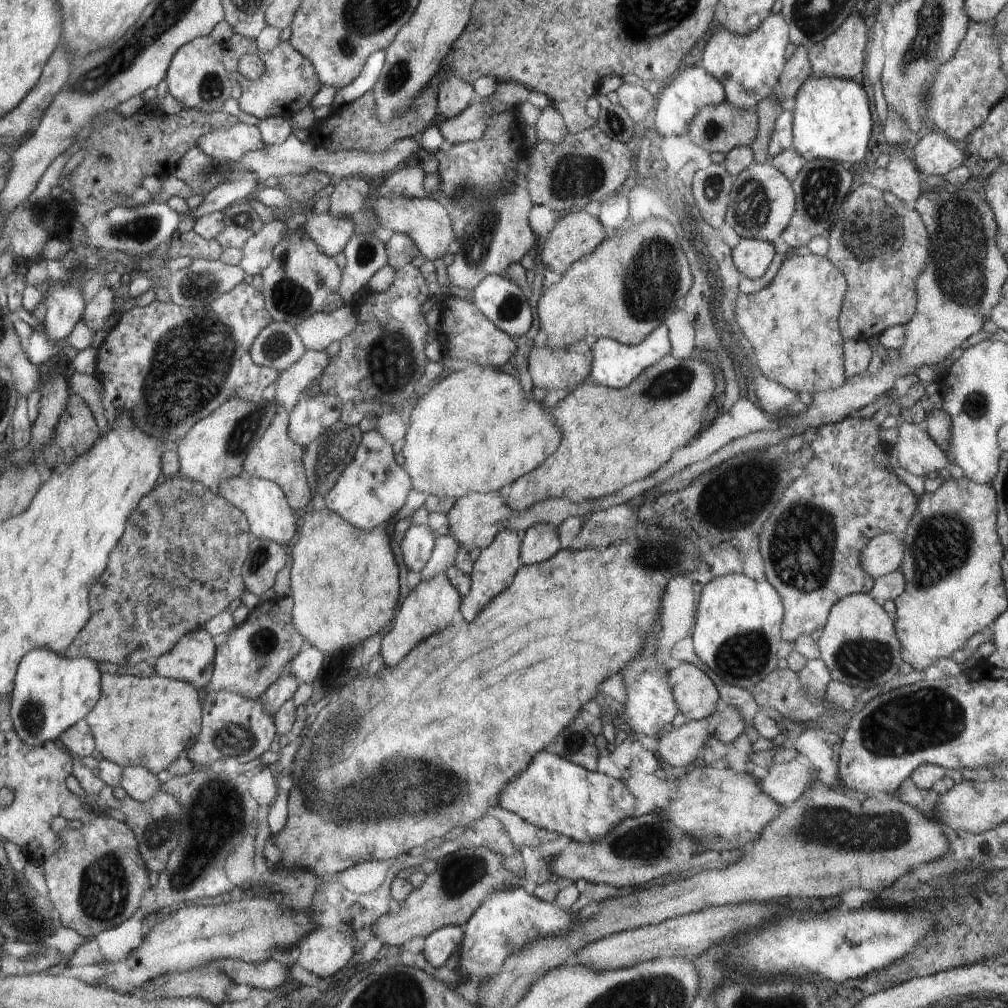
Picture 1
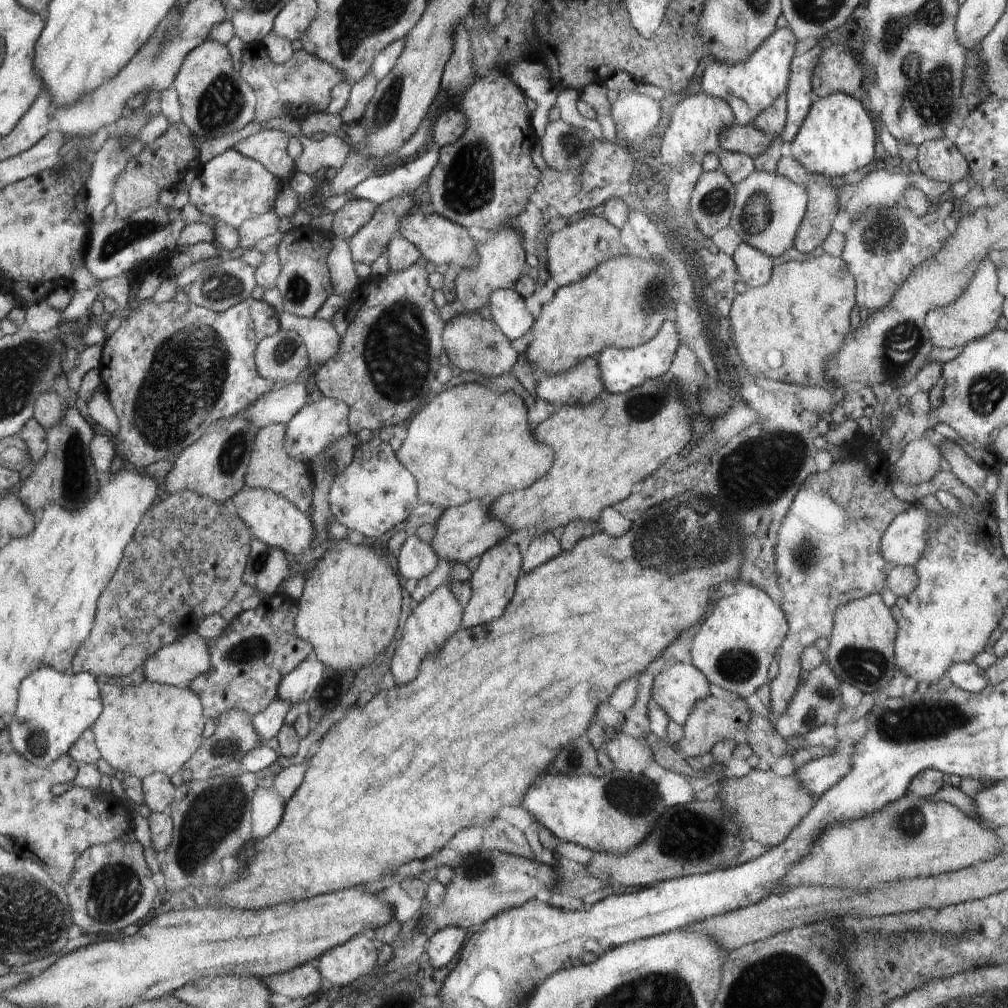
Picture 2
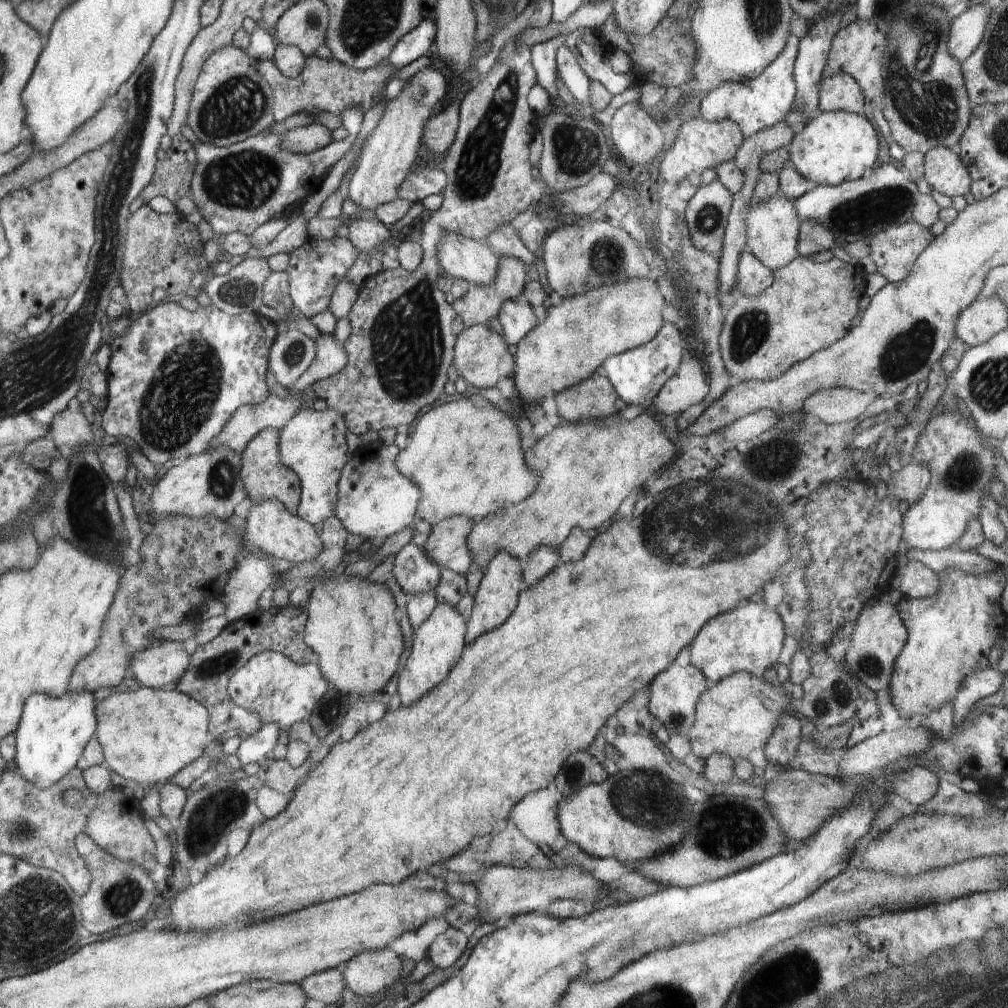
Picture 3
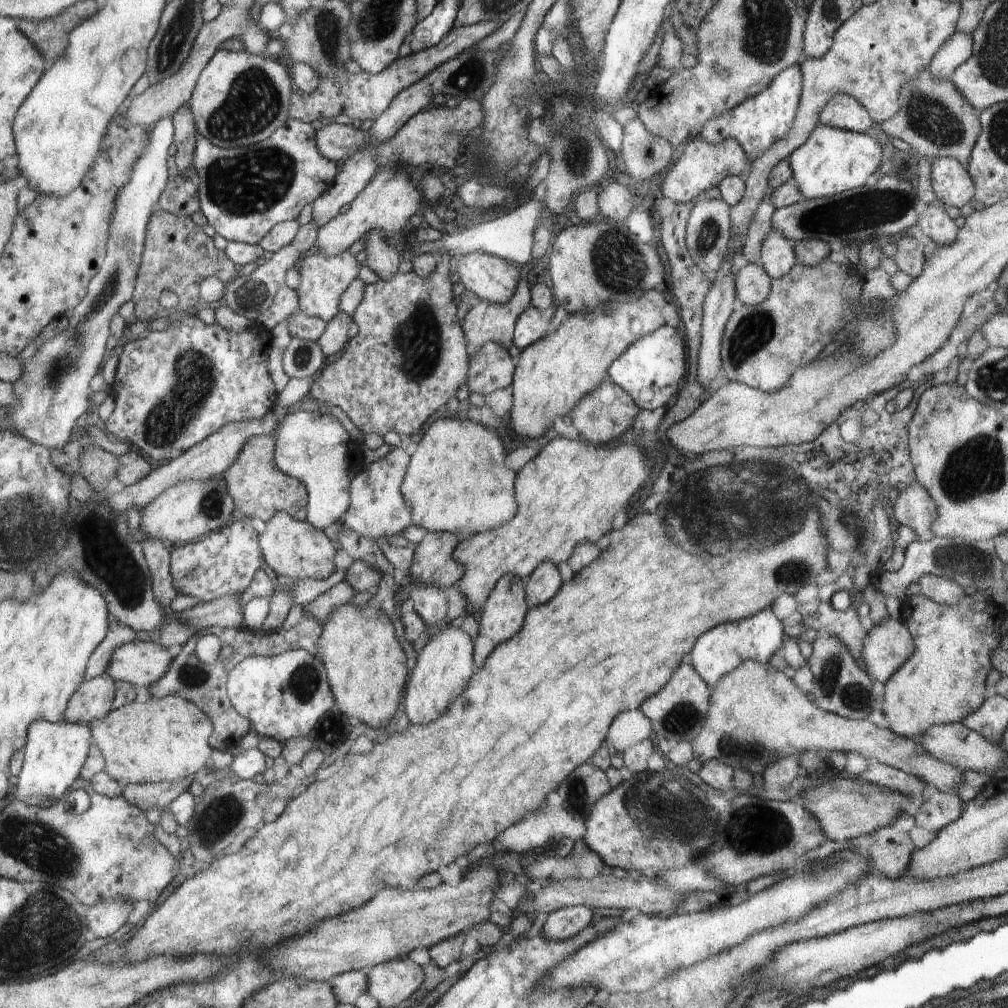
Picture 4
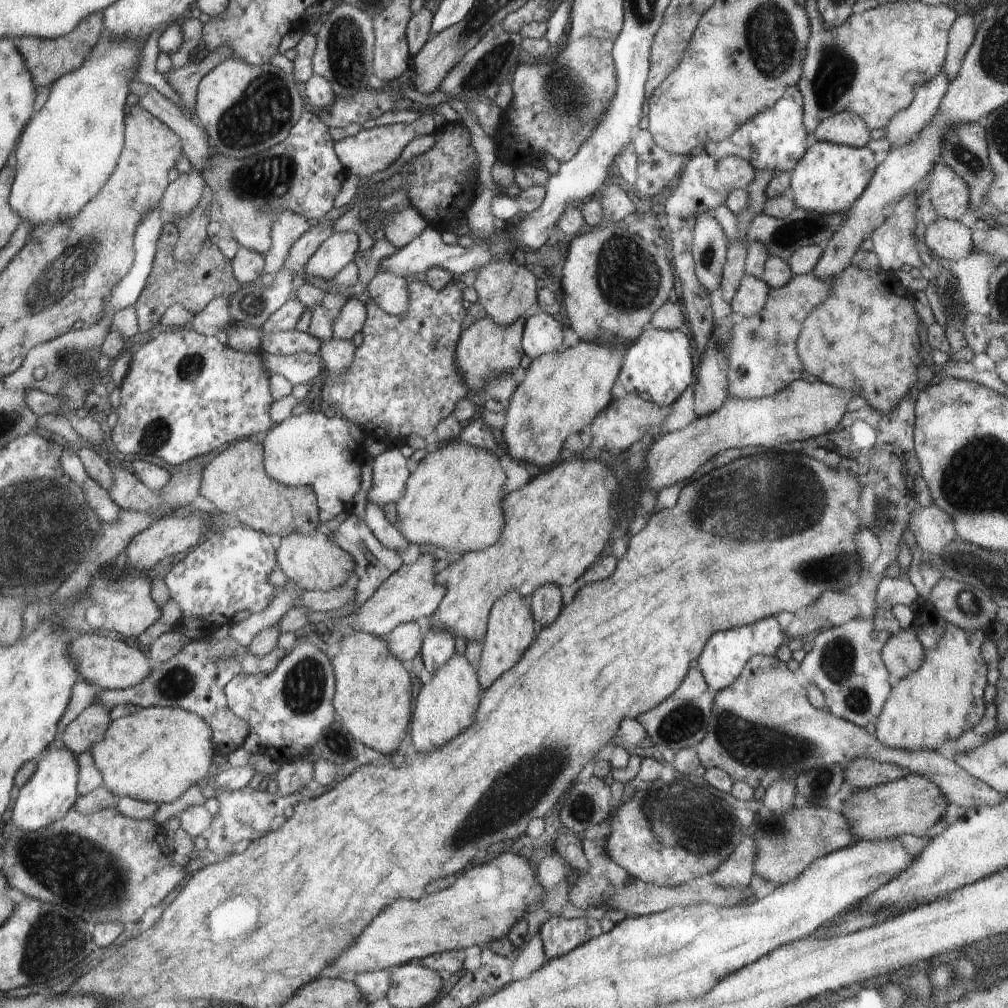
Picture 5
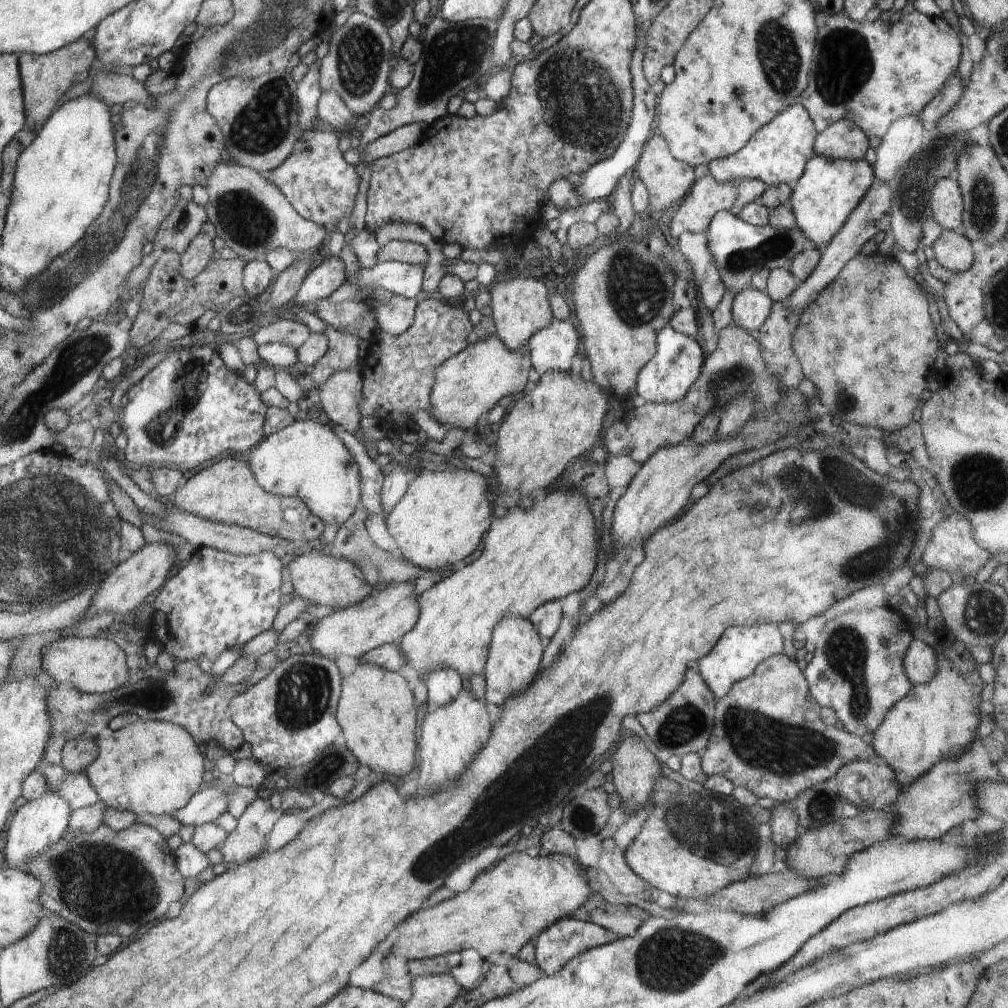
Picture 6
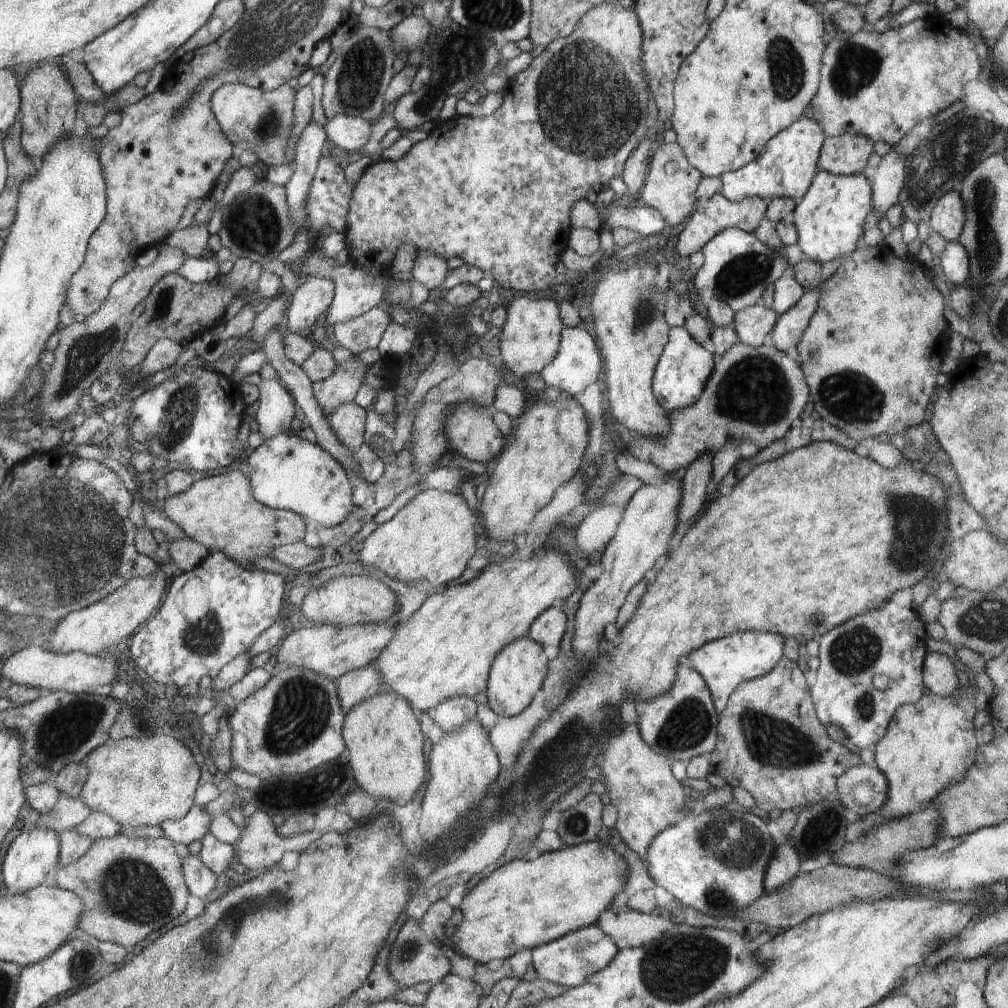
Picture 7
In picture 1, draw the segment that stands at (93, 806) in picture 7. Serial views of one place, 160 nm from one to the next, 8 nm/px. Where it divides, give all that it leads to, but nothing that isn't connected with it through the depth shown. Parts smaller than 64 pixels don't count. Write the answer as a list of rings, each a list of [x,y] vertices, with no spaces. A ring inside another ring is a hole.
[[[103,673],[101,676],[101,698],[90,715],[85,719],[93,731],[95,749],[107,761],[122,768],[144,767],[152,774],[168,770],[168,766],[178,758],[190,738],[201,734],[200,718],[203,718],[200,698],[192,684],[167,679],[156,674],[151,677],[118,676]]]

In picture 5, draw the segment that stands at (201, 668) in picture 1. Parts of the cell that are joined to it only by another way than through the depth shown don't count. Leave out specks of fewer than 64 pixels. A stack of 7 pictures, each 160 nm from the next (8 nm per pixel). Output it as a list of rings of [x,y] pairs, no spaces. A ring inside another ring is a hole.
[[[92,633],[73,636],[70,654],[76,662],[78,674],[86,682],[94,684],[98,692],[104,689],[114,691],[131,688],[144,681],[146,676],[150,676],[152,672],[151,660],[147,658],[142,646],[134,647],[126,642],[108,638],[108,636],[97,636]]]

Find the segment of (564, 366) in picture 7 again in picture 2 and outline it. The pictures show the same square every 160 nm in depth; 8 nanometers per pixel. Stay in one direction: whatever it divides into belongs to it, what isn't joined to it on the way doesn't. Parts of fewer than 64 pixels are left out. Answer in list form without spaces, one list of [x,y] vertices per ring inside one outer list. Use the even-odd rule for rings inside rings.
[[[497,289],[492,292],[488,304],[492,320],[510,340],[524,336],[534,326],[532,314],[526,310],[524,300],[516,294],[515,290]]]

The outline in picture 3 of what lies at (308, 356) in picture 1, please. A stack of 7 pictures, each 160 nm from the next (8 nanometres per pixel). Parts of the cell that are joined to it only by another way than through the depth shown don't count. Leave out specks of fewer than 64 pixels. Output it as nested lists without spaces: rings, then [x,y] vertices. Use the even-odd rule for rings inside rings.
[[[304,393],[296,394],[296,396],[292,394],[292,396],[289,395],[285,399],[270,395],[270,398],[266,399],[262,404],[238,407],[236,414],[225,424],[224,430],[213,440],[213,444],[216,447],[224,445],[225,447],[231,448],[233,451],[242,453],[247,447],[249,440],[252,440],[261,430],[271,428],[280,432],[302,407],[304,398]]]

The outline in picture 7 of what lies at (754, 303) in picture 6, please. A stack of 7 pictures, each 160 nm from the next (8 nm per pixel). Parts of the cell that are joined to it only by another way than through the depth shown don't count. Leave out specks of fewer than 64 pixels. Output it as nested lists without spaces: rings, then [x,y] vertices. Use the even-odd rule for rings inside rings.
[[[762,303],[738,310],[732,318],[739,341],[749,346],[763,346],[764,338],[776,327],[777,319],[777,313]]]

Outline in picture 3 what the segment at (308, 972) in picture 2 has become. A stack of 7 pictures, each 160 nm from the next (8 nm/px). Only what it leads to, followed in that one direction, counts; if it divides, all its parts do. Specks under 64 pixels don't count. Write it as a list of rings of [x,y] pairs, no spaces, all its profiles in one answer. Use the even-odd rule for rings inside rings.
[[[342,968],[322,971],[316,975],[309,976],[299,985],[303,988],[308,998],[322,1000],[328,1005],[342,1000],[342,992],[347,987]]]

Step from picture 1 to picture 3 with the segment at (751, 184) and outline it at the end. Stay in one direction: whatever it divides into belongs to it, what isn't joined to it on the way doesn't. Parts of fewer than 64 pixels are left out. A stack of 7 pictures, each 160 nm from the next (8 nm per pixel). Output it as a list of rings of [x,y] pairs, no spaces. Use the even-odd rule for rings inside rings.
[[[779,190],[779,194],[775,197],[760,203],[757,207],[751,206],[747,218],[747,251],[753,253],[766,265],[766,268],[771,268],[772,271],[785,267],[800,256],[797,244],[800,242],[801,220],[793,202]]]

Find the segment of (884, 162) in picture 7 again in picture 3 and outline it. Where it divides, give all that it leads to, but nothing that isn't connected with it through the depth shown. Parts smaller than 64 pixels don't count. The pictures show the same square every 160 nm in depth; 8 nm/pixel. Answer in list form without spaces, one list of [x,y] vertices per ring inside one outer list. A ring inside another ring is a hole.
[[[988,2],[984,5],[970,6],[958,18],[951,21],[947,49],[959,64],[962,64],[963,60],[980,44],[991,10]]]

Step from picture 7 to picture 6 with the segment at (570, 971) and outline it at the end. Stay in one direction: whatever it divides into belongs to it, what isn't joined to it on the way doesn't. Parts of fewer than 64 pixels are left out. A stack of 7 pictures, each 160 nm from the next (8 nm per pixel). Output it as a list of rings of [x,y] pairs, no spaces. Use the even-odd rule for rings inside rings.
[[[572,917],[562,919],[558,923],[551,925],[542,934],[538,934],[533,940],[535,946],[535,962],[544,975],[556,975],[558,971],[562,970],[565,964],[570,963],[577,956],[593,948],[613,943],[619,938],[617,933],[610,932],[610,929],[605,929],[603,926]]]

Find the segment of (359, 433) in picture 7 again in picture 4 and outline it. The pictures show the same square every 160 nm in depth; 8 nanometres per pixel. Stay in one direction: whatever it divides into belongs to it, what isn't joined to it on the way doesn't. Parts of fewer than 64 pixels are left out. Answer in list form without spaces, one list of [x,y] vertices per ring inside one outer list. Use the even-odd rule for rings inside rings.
[[[339,311],[330,322],[326,323],[322,336],[318,338],[317,344],[323,351],[327,360],[337,358],[348,345],[349,324],[353,322],[353,316]]]

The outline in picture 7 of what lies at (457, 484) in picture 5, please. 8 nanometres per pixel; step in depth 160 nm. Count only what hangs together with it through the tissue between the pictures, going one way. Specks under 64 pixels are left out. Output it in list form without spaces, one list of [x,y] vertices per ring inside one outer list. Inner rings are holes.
[[[424,490],[409,500],[388,522],[380,524],[357,551],[355,558],[362,564],[372,564],[375,572],[384,574],[388,578],[396,578],[405,585],[428,580],[434,588],[446,587],[451,580],[456,580],[464,570],[468,560],[476,552],[476,532],[474,532],[474,516],[466,506],[466,499],[462,494],[444,490]]]

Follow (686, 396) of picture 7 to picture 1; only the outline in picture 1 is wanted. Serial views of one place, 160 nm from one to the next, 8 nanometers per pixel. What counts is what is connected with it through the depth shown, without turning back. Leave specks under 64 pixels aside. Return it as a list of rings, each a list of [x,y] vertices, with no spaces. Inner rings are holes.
[[[661,324],[646,340],[637,345],[623,345],[617,340],[604,337],[590,341],[593,351],[590,380],[611,389],[625,389],[638,375],[642,375],[648,368],[664,359],[666,354],[670,354],[668,329],[665,324]]]

